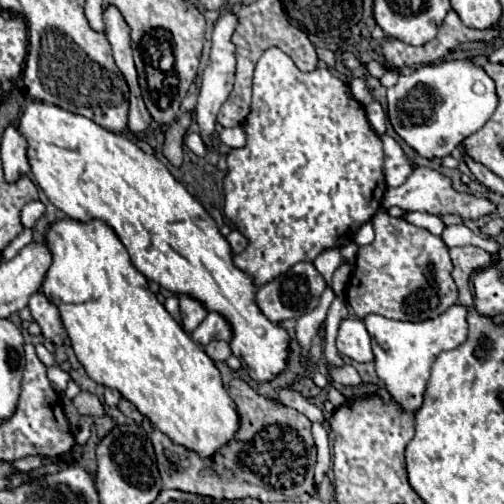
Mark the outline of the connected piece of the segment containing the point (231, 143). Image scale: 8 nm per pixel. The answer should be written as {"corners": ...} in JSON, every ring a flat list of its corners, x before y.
{"corners":[[232,127,232,129,222,129,222,133,218,135,218,139,228,145,228,147,234,147,234,149,240,149,244,147,246,143,246,135,244,135,244,129,242,127]]}

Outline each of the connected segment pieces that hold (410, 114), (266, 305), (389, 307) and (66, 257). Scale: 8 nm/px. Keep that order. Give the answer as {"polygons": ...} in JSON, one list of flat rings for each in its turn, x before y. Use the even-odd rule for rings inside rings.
{"polygons":[[[468,59,424,65,410,75,400,75,398,83,388,89,388,119,418,157,442,159,490,119,498,103,494,89,494,81,484,69]],[[298,263,288,273,262,285,256,293,256,303,262,313,274,323,280,323,284,319,300,319,300,315,306,315,308,311,314,311,318,307,324,287,326,283,312,263]],[[388,213,374,215,372,225,376,239,358,249,346,291,346,303,356,315,376,313,396,321,412,321,416,309,416,321,428,321,448,311,458,301,458,289,450,275,452,261,442,239]],[[60,219,50,225,46,243,54,261,42,283,42,293,60,309,70,345,90,379,104,387,118,389,122,397,134,403,156,429,168,435,174,443,188,447,188,451,196,451,200,459,212,459,212,455,220,453,240,429,240,419,228,389,222,385,220,371,206,351,202,351,202,345,208,345,212,339,230,341,230,325,218,313,208,313,190,335,184,333,180,323,168,315,164,305,158,303,148,289,148,279,132,265,120,239,102,221,80,223,74,219]]]}

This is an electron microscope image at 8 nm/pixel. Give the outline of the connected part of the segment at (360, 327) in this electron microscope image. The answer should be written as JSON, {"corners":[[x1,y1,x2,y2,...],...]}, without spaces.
{"corners":[[344,319,340,323,336,347,338,347,340,355,346,355,360,363,374,359,372,347,370,347,370,335,364,327,364,321,360,321,360,319]]}

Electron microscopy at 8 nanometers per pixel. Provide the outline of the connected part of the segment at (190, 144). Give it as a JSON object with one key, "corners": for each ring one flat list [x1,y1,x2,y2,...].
{"corners":[[190,133,190,135,186,137,186,147,188,147,192,153,196,153,198,157,204,157,204,155,206,155,204,143,202,143,202,139,200,139,198,133]]}

